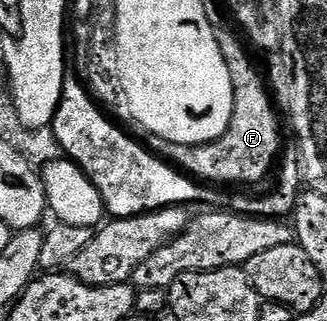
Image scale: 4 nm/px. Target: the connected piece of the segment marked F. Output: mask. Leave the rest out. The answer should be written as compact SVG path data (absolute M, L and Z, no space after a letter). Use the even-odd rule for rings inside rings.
M221 24L215 26L217 44L221 44L221 56L225 56L225 64L229 64L229 76L233 80L235 89L233 116L229 120L227 131L217 140L200 146L177 144L156 134L147 134L145 145L151 153L162 158L164 162L171 163L182 173L200 183L218 184L223 188L251 188L254 187L251 186L254 182L261 181L270 170L272 173L280 157L279 118L275 115L271 94L267 91L258 68L251 63L251 58L247 55L248 47L246 45L243 47L239 43L240 35L234 29L232 30ZM215 182L220 182L220 184Z

